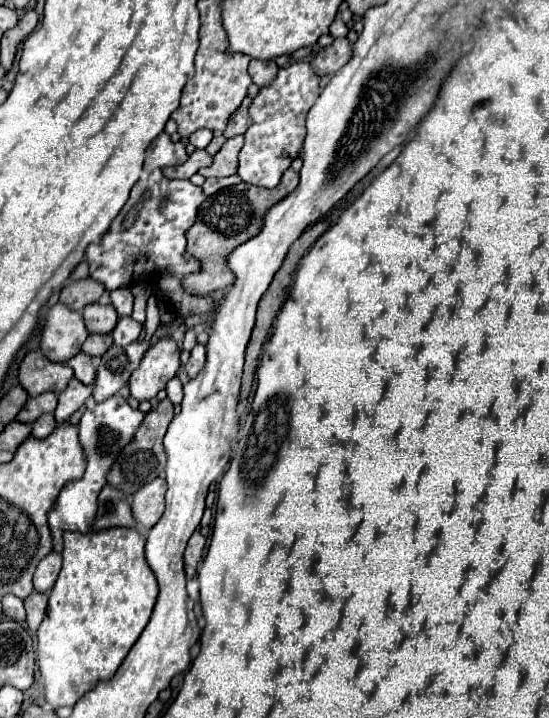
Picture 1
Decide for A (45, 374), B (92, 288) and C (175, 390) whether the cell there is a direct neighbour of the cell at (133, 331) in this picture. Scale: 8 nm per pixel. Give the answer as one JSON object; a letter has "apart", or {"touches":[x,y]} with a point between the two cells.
{"A":"apart","B":"apart","C":"apart"}

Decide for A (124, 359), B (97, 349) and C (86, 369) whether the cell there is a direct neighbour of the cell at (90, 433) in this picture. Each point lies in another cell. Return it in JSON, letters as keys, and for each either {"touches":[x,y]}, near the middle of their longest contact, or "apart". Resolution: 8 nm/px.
{"A":{"touches":[105,398]},"B":"apart","C":"apart"}

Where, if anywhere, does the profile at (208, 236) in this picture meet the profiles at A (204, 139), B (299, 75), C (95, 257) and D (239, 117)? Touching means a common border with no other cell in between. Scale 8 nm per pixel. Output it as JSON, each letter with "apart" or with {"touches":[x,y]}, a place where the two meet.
{"A":"apart","B":{"touches":[266,187]},"C":{"touches":[186,243]},"D":"apart"}

